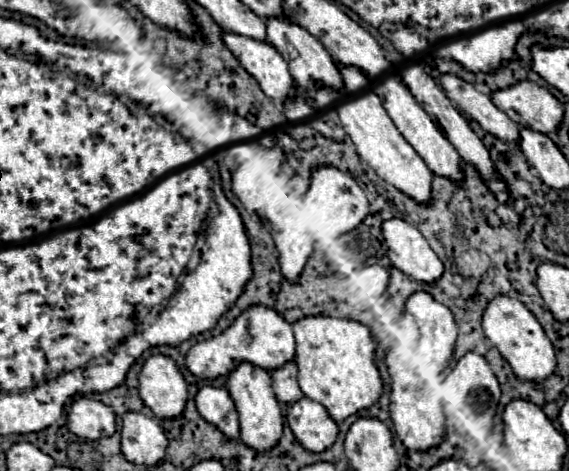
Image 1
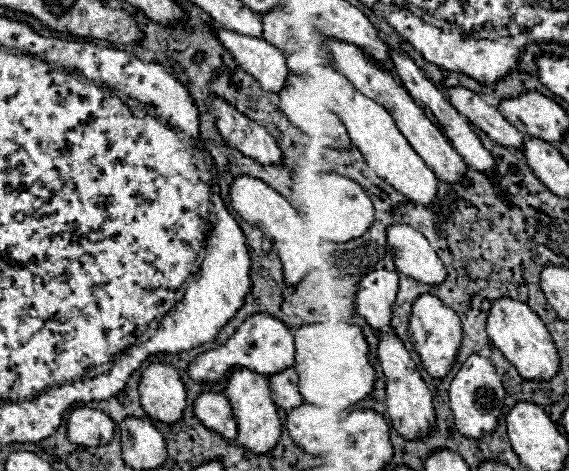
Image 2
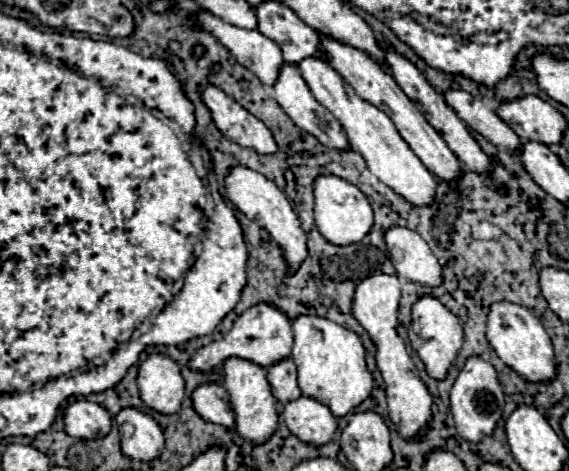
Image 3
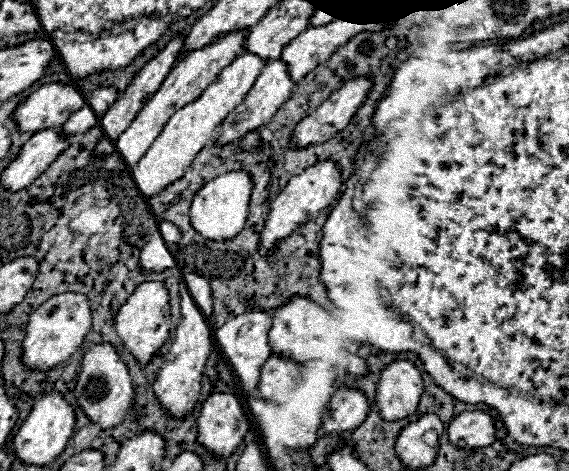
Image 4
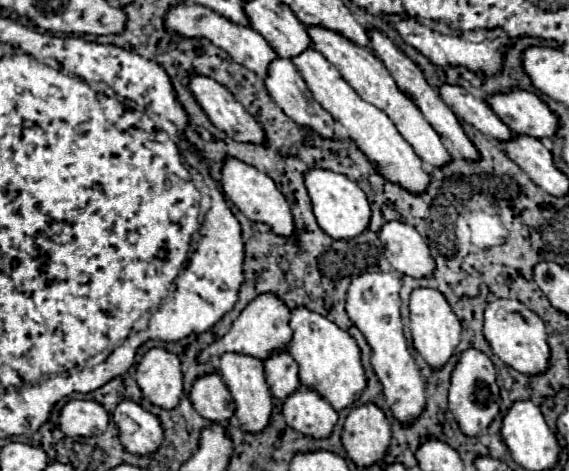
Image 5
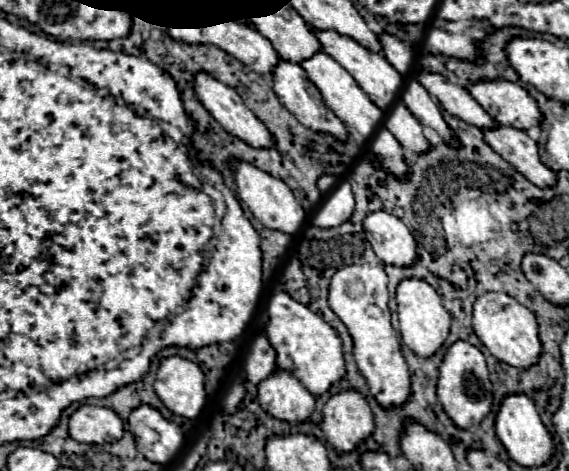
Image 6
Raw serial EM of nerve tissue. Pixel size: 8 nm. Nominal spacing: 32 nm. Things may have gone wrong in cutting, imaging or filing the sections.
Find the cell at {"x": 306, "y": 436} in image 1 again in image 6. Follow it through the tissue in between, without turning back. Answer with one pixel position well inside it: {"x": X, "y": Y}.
{"x": 282, "y": 396}

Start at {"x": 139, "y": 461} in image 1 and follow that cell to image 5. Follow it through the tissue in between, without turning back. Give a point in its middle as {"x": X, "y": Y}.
{"x": 148, "y": 439}

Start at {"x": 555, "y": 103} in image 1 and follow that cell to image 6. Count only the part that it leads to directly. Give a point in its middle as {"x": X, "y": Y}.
{"x": 507, "y": 102}

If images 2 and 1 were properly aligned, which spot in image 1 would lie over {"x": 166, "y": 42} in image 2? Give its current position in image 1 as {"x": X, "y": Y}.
{"x": 164, "y": 40}

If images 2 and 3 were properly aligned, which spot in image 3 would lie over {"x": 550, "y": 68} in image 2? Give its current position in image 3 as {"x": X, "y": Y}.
{"x": 551, "y": 74}

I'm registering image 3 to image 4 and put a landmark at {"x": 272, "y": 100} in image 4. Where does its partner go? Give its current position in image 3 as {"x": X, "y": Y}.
{"x": 288, "y": 100}

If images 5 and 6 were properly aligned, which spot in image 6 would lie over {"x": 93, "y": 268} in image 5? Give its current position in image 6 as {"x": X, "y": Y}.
{"x": 103, "y": 274}

